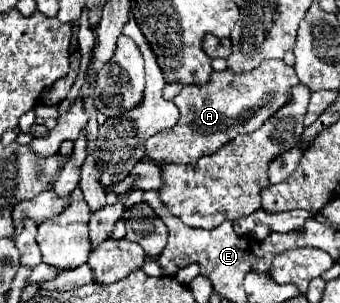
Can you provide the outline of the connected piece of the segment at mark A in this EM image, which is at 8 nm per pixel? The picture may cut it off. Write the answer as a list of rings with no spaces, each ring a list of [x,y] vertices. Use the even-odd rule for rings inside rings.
[[[264,60],[252,72],[234,76],[230,70],[214,72],[206,86],[184,86],[174,98],[180,108],[178,124],[168,130],[154,134],[146,140],[146,154],[156,162],[168,164],[196,164],[200,156],[214,154],[220,146],[226,146],[240,134],[254,132],[260,128],[280,106],[292,100],[292,86],[298,84],[296,72],[284,60]]]

